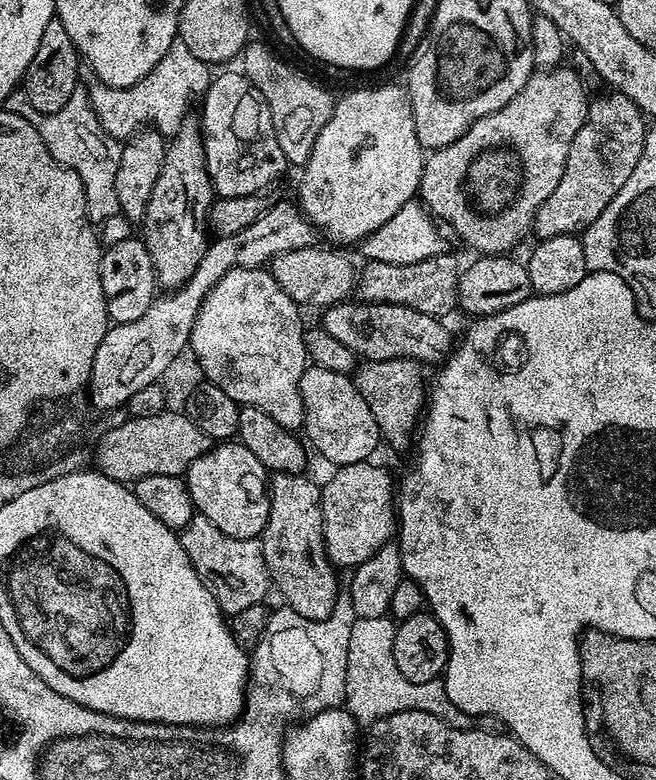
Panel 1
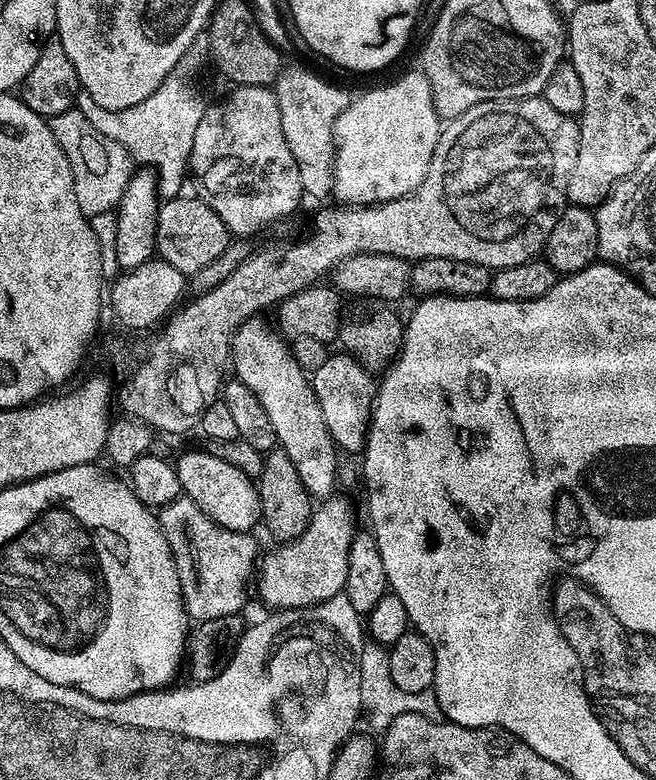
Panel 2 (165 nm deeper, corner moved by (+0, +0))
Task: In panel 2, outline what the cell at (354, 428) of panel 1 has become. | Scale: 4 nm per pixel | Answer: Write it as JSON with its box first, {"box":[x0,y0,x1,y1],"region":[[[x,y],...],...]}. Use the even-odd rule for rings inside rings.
{"box":[311,351,377,453],"region":[[[347,351],[330,354],[318,370],[311,373],[312,389],[322,406],[322,418],[326,418],[326,430],[330,430],[332,443],[341,453],[363,453],[368,440],[368,425],[372,423],[372,405],[376,402],[377,381],[373,373],[361,366],[360,361]]]}

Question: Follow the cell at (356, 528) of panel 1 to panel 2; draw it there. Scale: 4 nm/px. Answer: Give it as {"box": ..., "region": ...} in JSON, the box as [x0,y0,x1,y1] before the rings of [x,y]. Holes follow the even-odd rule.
{"box":[254,494,358,610],"region":[[[333,494],[315,509],[306,530],[296,540],[289,540],[276,546],[268,557],[258,564],[258,575],[254,588],[272,607],[272,610],[299,610],[313,608],[341,595],[346,588],[347,570],[350,566],[350,542],[358,531],[352,521],[352,508],[340,497]]]}

